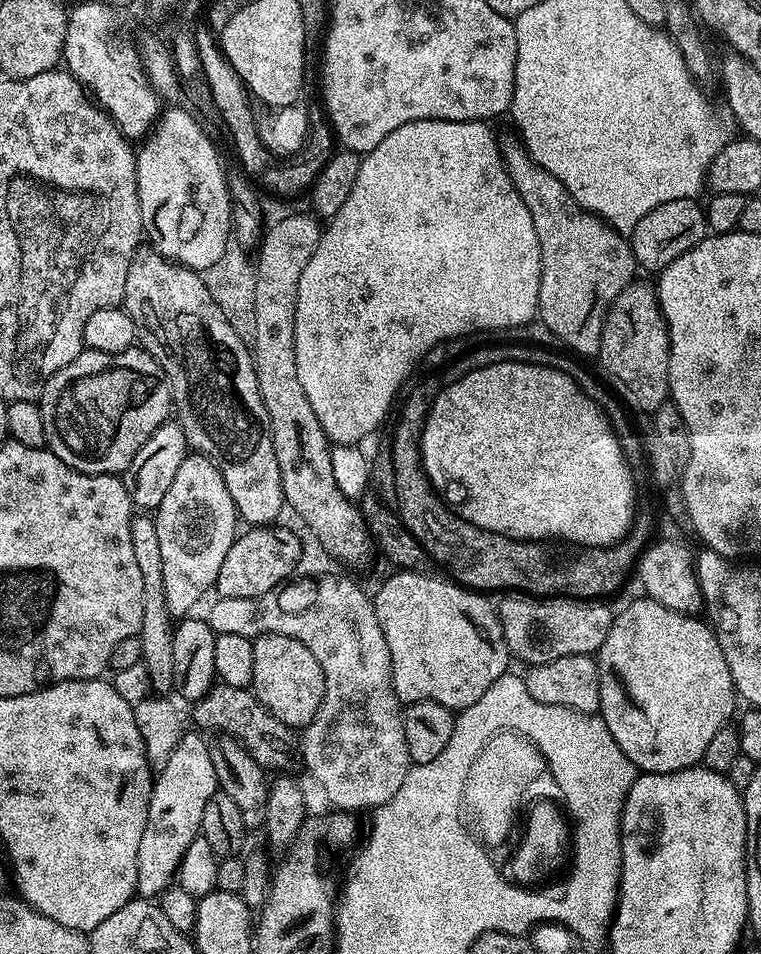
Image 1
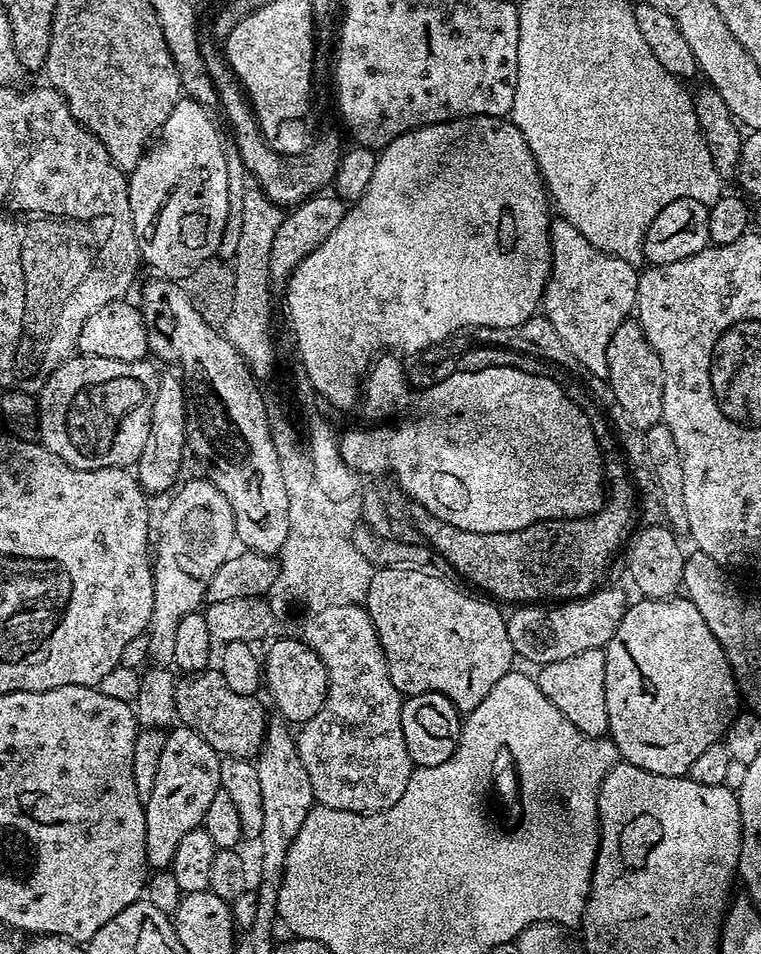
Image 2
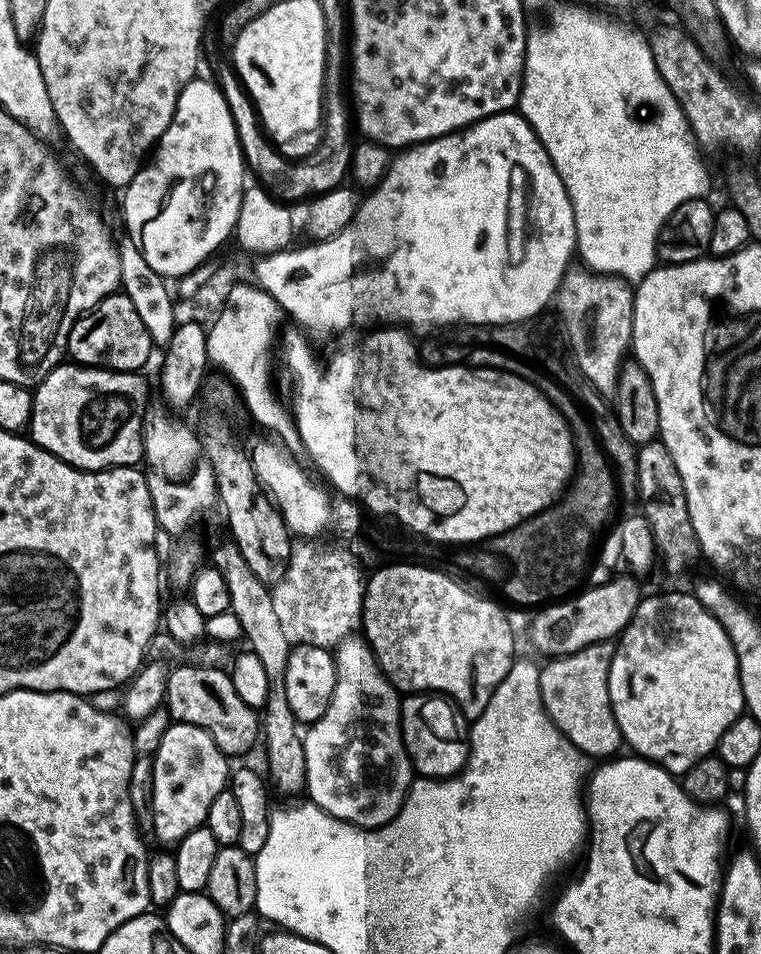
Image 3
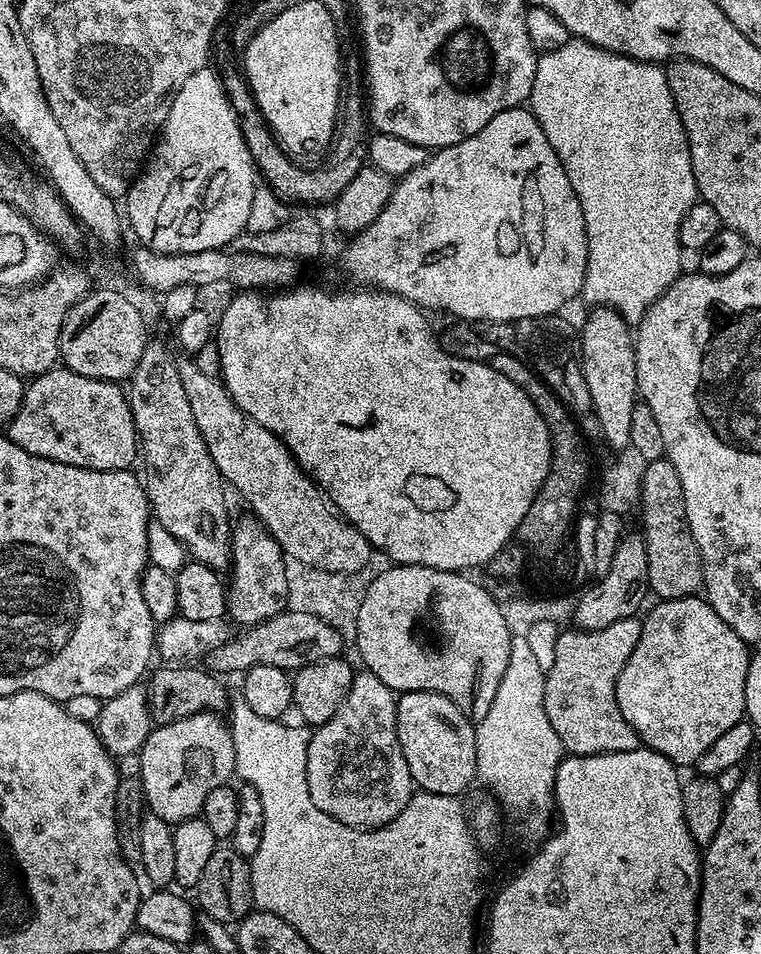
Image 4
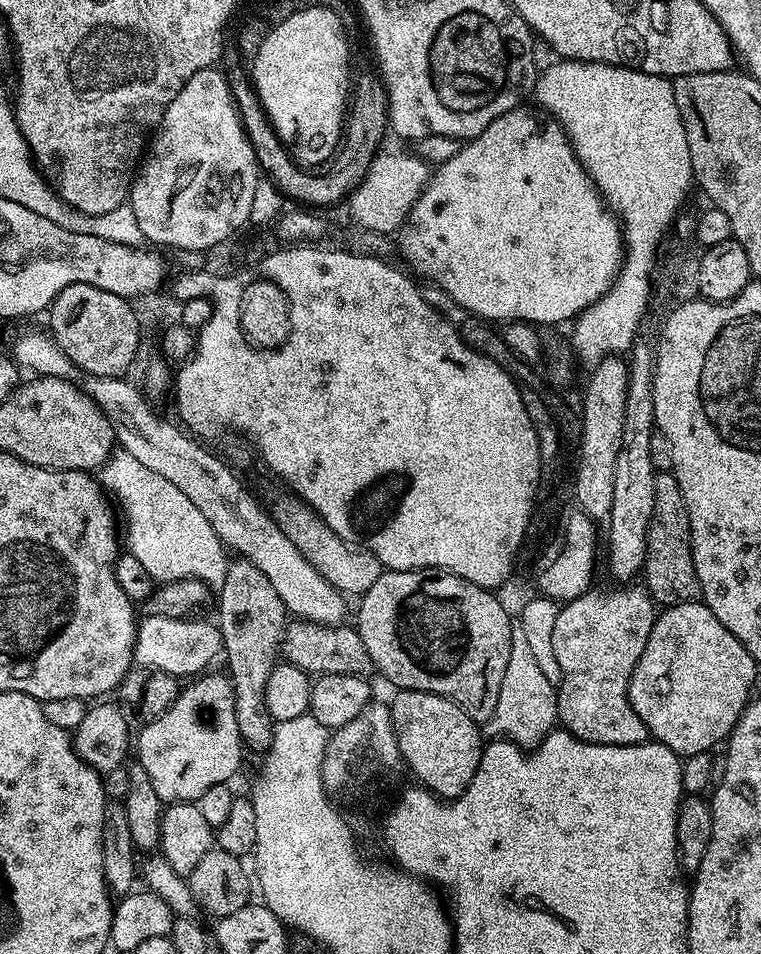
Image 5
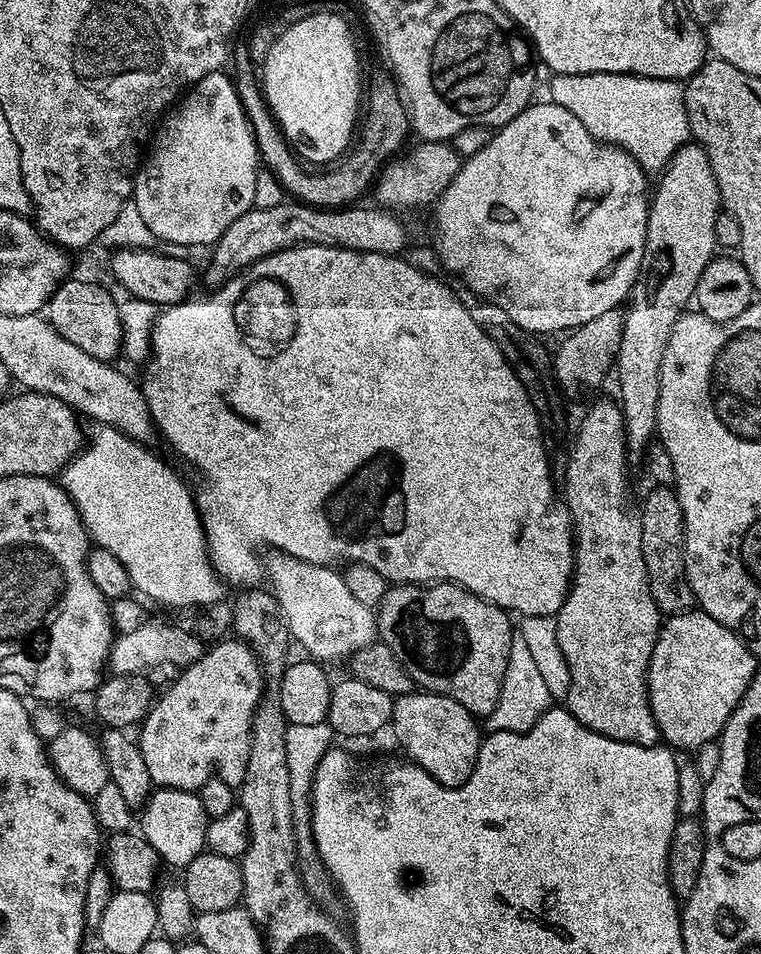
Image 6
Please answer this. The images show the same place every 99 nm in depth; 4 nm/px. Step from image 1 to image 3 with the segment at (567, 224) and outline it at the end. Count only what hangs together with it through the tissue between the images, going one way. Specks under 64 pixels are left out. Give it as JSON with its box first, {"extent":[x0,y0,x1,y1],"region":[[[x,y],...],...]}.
{"extent":[554,267,634,398],"region":[[[573,267],[562,278],[560,289],[556,292],[554,308],[560,311],[558,320],[562,325],[567,347],[570,349],[571,359],[580,367],[580,373],[605,398],[612,398],[615,397],[618,391],[622,361],[625,359],[625,357],[623,358],[624,351],[627,353],[632,343],[632,315],[634,314],[632,293],[634,288],[629,281],[621,280],[618,276],[606,276],[598,272],[593,272],[587,267],[579,267]]]}

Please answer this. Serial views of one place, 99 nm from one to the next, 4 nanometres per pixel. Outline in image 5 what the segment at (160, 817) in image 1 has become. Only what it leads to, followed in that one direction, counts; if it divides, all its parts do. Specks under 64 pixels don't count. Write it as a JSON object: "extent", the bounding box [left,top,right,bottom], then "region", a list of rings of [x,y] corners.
{"extent":[134,674,242,805],"region":[[[224,674],[208,675],[197,675],[191,682],[185,683],[188,685],[185,688],[183,685],[177,691],[172,705],[156,719],[147,721],[140,737],[134,740],[134,752],[140,755],[137,756],[138,763],[144,767],[146,774],[150,774],[150,782],[165,805],[195,802],[202,794],[206,794],[206,790],[210,790],[210,786],[229,783],[233,779],[231,776],[240,768],[242,741],[234,714],[236,695],[232,681]]]}

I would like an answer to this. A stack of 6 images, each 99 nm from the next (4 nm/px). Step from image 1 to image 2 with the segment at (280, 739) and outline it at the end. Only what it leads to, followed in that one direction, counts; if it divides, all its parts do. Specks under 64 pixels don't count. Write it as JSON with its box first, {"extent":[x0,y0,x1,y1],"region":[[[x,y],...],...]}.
{"extent":[176,670,266,760],"region":[[[205,670],[181,679],[176,686],[176,720],[197,732],[221,757],[252,760],[264,744],[266,711],[256,696],[234,694],[219,670]]]}

